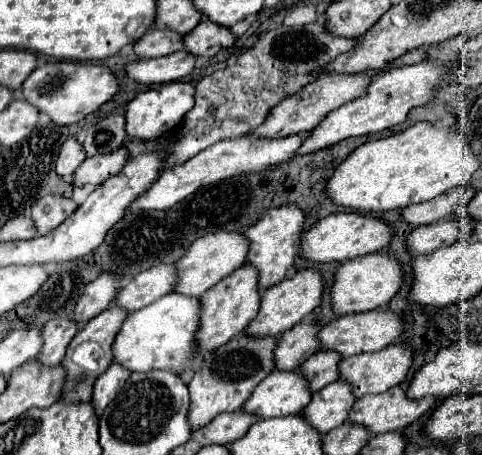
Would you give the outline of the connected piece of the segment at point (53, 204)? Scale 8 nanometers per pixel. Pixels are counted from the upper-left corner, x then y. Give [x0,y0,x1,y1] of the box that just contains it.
[32,196,78,234]

